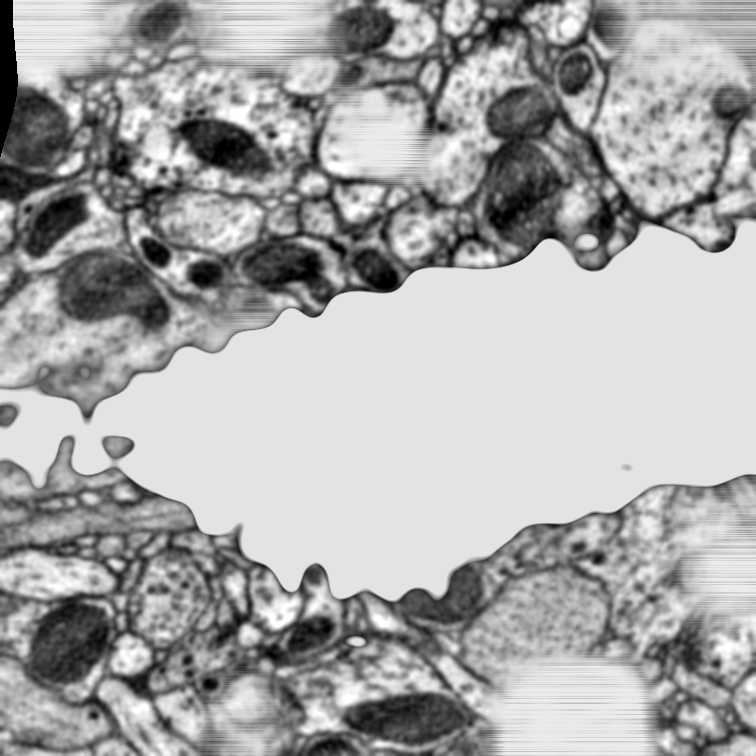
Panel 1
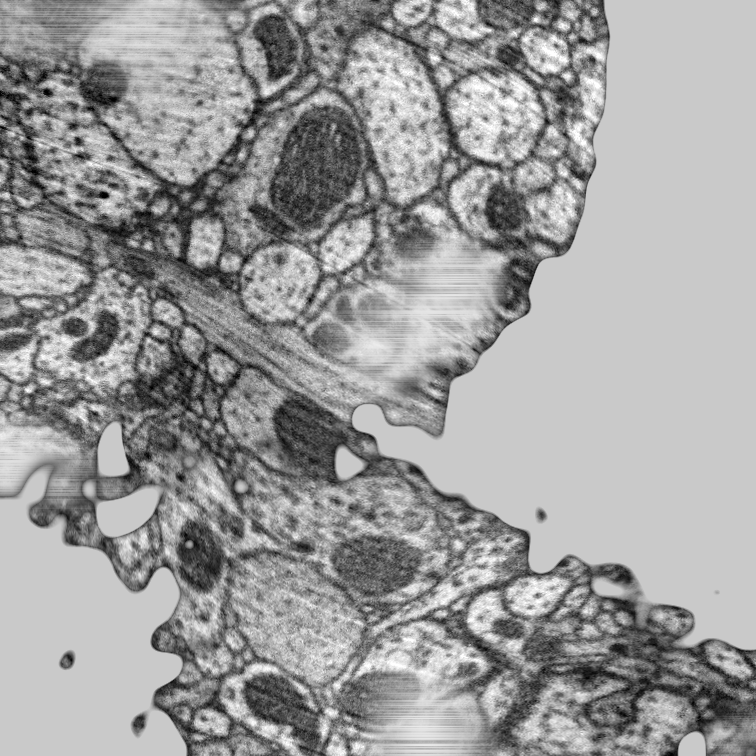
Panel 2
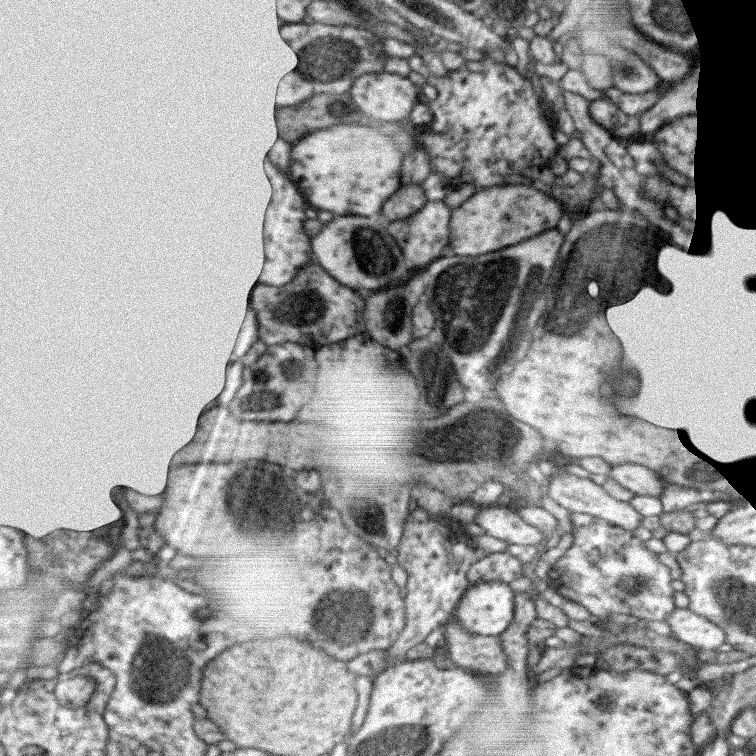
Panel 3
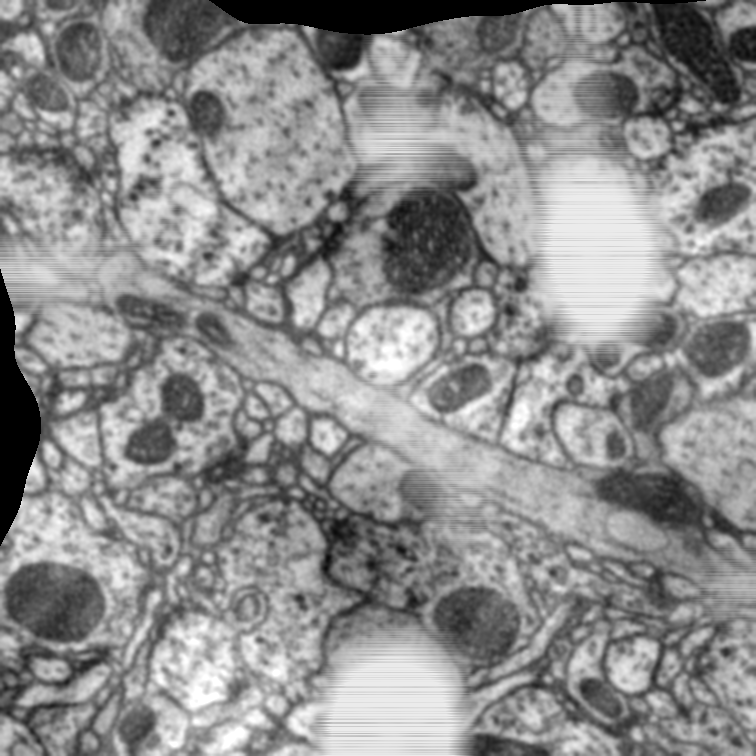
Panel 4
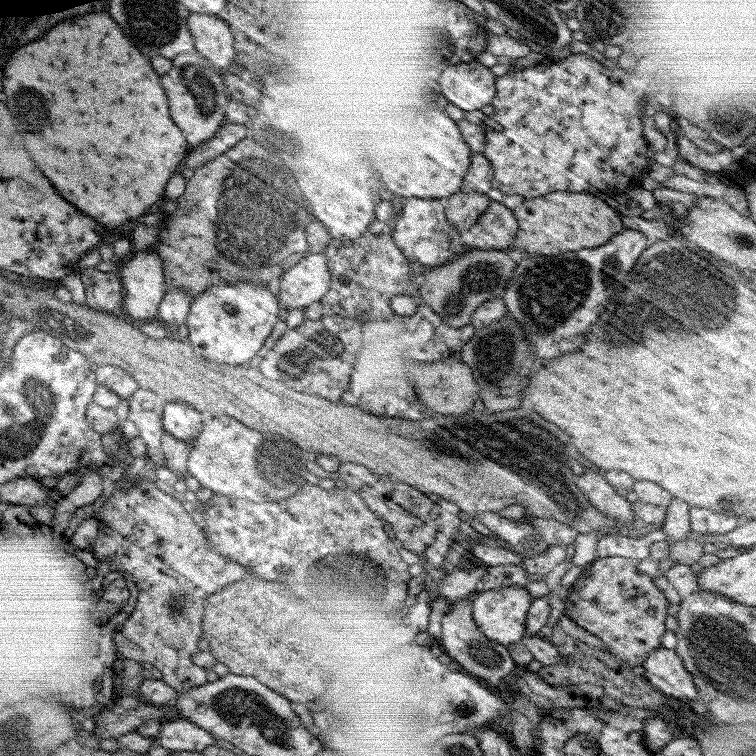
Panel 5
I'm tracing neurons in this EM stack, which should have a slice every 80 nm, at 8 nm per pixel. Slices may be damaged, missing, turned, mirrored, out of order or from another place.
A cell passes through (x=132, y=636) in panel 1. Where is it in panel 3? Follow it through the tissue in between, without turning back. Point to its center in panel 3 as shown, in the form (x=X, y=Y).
(x=693, y=629)

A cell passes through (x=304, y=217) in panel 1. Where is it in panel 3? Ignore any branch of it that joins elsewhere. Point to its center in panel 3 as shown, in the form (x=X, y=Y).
(x=410, y=199)

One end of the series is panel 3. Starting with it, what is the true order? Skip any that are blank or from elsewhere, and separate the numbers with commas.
3, 2, 5, 4, 1

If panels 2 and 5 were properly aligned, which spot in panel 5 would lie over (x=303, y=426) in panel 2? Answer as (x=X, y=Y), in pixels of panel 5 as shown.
(x=276, y=458)

